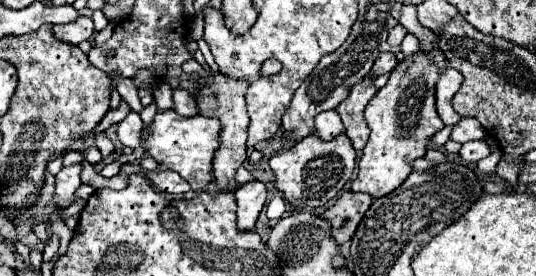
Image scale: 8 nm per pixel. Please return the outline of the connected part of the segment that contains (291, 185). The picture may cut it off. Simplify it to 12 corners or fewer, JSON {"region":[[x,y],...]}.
{"region":[[345,132],[313,134],[269,160],[295,208],[335,198],[351,180]]}

